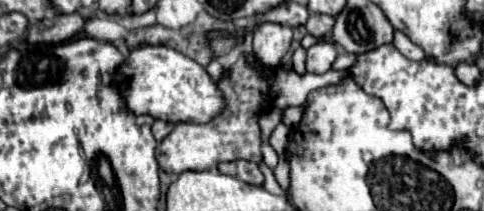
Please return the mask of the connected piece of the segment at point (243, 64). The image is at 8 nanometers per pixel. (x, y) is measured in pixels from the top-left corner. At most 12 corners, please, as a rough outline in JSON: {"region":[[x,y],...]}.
{"region":[[241,56],[219,82],[225,112],[179,122],[157,146],[163,172],[261,162],[269,82]]}

